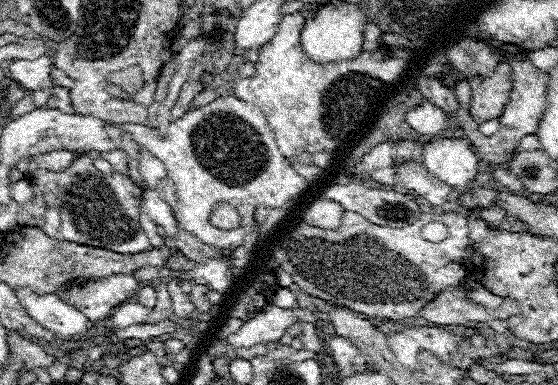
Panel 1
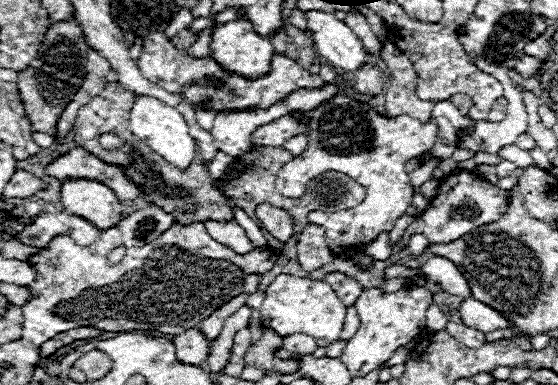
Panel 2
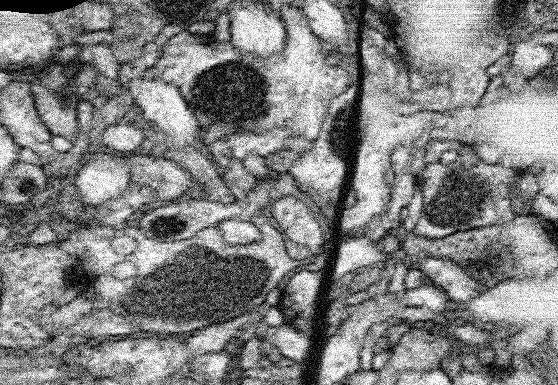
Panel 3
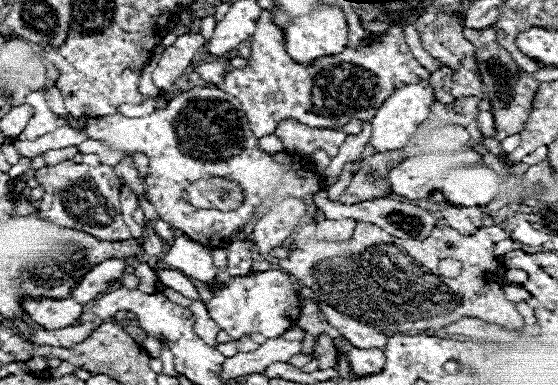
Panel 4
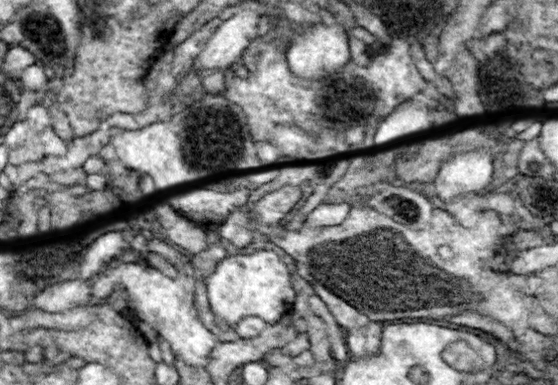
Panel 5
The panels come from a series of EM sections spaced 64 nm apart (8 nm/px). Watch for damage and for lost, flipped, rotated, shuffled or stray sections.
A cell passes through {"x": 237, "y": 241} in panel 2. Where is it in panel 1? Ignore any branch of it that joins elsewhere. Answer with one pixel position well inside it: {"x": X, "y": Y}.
{"x": 324, "y": 214}

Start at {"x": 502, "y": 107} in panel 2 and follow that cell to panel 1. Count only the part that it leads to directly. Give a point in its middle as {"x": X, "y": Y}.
{"x": 58, "y": 100}

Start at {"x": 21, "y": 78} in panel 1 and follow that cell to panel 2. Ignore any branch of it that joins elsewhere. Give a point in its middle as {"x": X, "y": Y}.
{"x": 539, "y": 48}

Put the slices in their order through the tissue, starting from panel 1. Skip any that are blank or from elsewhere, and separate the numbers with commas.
1, 3, 4, 5, 2

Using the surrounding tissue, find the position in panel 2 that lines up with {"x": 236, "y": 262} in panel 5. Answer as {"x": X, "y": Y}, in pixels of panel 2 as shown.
{"x": 316, "y": 285}

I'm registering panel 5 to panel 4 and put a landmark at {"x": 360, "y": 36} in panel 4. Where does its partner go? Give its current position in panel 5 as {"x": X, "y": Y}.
{"x": 362, "y": 47}

